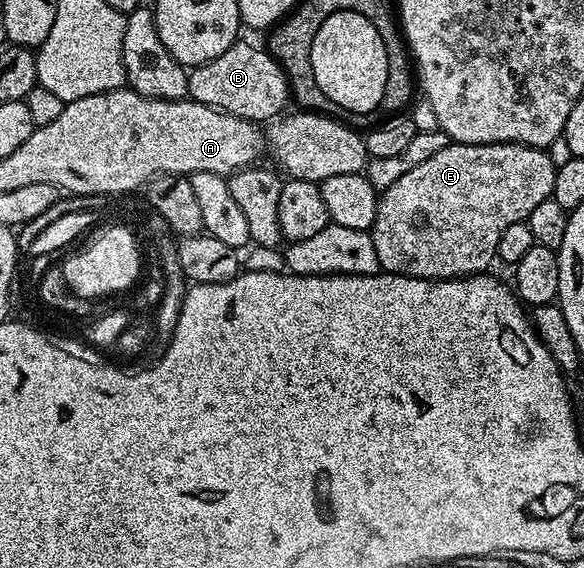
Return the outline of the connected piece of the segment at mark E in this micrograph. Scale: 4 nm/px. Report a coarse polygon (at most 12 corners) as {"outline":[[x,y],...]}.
{"outline":[[451,142],[381,191],[379,267],[466,278],[554,193],[556,162]]}

